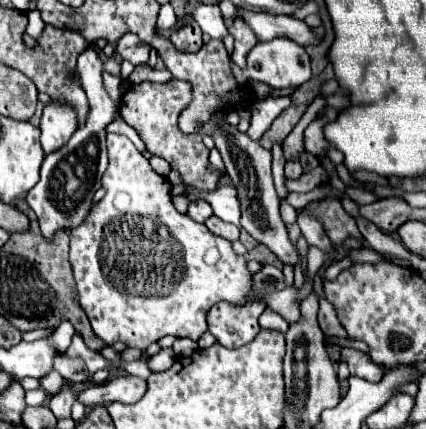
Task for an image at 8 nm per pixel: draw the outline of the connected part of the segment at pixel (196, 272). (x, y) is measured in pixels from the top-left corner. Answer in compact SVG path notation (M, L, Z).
M108 134L108 170L102 178L102 186L106 188L106 194L100 202L94 204L92 212L88 214L86 222L78 228L74 228L70 232L70 262L74 268L74 278L76 278L76 288L80 294L80 306L86 312L92 330L98 338L106 340L106 342L126 342L130 348L146 348L148 344L152 344L154 340L162 338L162 336L176 336L176 338L190 338L190 340L198 340L206 330L208 330L208 322L206 322L206 314L208 310L216 304L216 302L230 302L234 306L242 306L248 300L256 298L256 294L252 292L252 272L246 268L246 258L238 256L232 250L232 244L216 234L212 234L204 224L194 222L192 218L176 212L176 208L172 206L172 196L170 196L170 184L164 176L158 176L152 166L148 164L148 158L142 156L136 146L120 134Z

